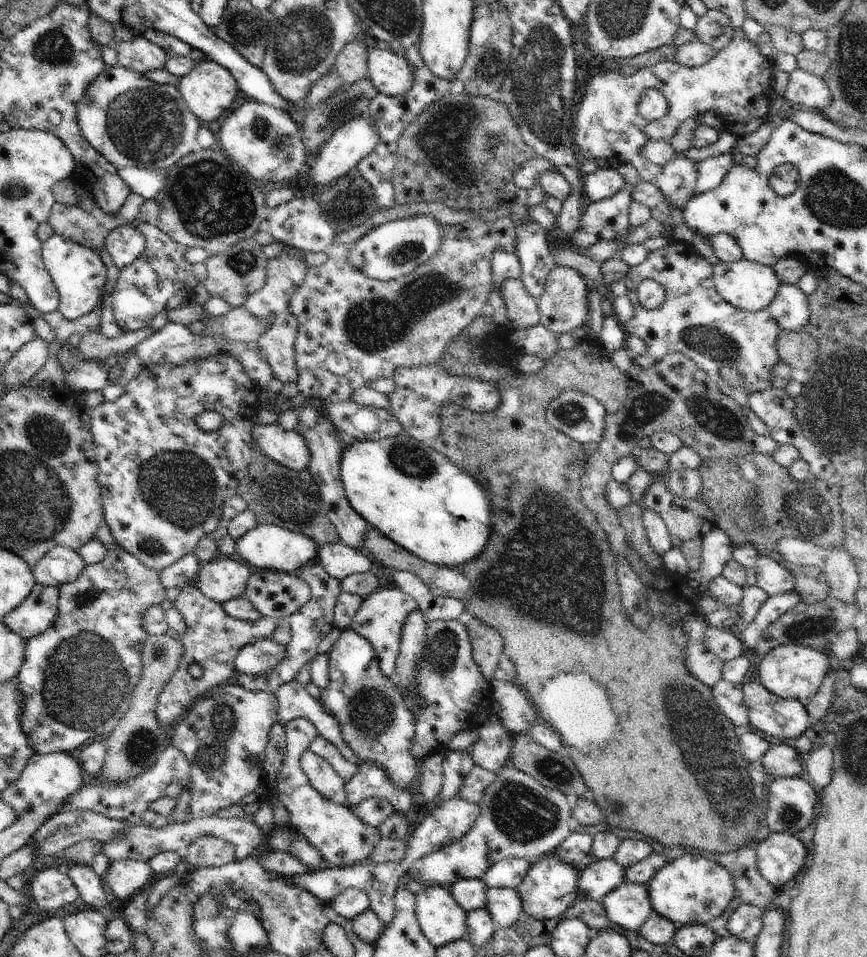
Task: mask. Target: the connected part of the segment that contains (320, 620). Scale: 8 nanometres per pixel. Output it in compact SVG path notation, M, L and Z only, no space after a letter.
M308 562L295 573L304 579L310 587L311 597L294 614L288 617L291 626L292 638L287 644L287 653L284 660L273 671L264 676L262 682L256 682L252 675L236 674L233 683L249 691L266 691L275 693L282 685L296 679L300 669L318 656L318 644L335 626L333 625L333 610L341 593L341 580L331 577L318 562Z

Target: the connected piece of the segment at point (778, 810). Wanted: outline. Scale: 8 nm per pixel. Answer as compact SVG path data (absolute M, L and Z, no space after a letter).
M805 776L778 777L768 790L768 818L766 824L772 833L794 836L812 822L818 792Z

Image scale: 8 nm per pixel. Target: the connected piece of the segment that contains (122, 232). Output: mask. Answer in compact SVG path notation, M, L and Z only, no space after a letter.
M120 224L105 238L105 247L118 270L130 266L146 248L146 237L135 228Z

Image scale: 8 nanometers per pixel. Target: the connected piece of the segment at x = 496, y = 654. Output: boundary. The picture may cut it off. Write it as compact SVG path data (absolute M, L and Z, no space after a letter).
M466 617L466 626L473 646L473 659L489 681L493 679L503 652L503 638L496 629L480 619Z

